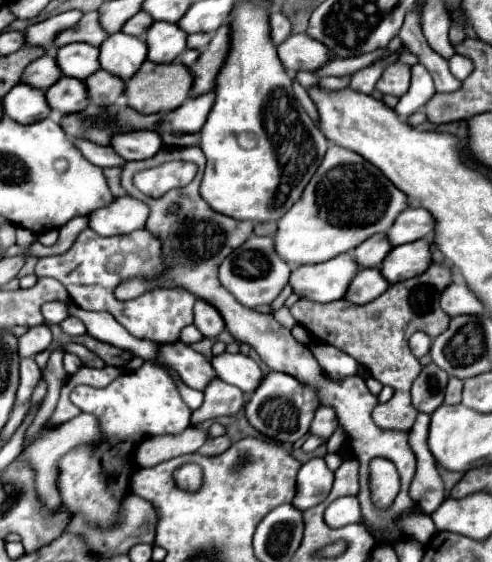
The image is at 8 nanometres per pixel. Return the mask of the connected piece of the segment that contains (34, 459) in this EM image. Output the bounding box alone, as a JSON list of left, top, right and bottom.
[21,413,99,511]

